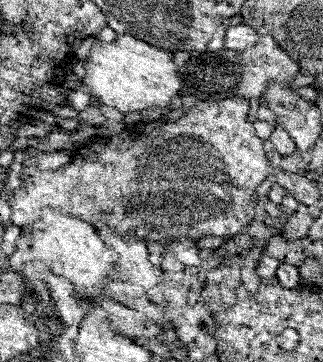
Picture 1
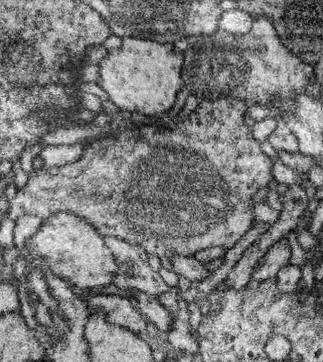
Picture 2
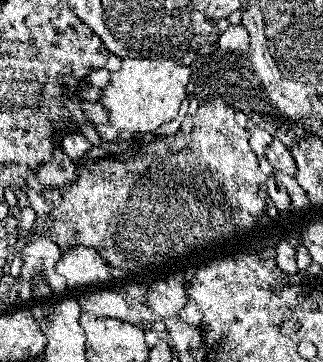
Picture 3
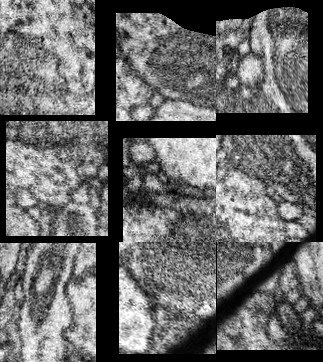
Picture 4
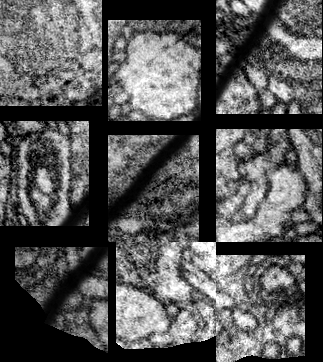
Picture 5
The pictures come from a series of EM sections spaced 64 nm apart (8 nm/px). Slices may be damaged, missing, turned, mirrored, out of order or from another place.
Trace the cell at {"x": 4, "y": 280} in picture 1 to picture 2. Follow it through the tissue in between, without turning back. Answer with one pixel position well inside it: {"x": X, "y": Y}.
{"x": 4, "y": 297}

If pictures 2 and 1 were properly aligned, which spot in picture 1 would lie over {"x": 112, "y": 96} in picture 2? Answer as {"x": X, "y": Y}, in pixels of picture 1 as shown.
{"x": 102, "y": 97}

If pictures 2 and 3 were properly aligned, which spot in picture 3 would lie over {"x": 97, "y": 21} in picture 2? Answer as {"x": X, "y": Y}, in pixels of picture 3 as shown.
{"x": 95, "y": 40}

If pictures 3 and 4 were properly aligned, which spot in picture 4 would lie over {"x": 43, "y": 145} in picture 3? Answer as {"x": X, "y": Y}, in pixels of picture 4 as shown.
{"x": 76, "y": 169}

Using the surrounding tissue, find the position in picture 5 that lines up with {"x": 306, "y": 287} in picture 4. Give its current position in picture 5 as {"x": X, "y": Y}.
{"x": 311, "y": 234}

